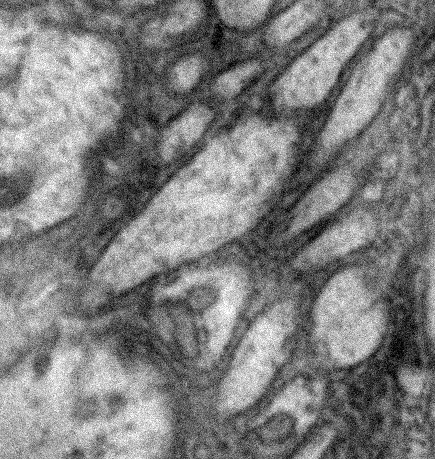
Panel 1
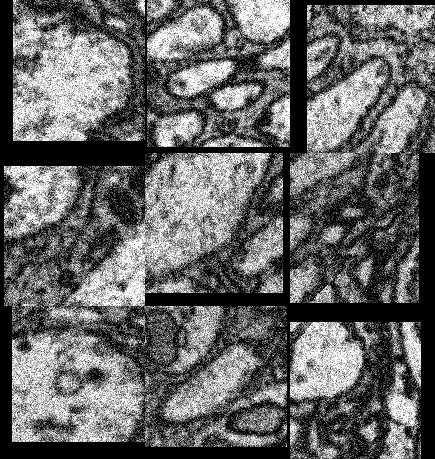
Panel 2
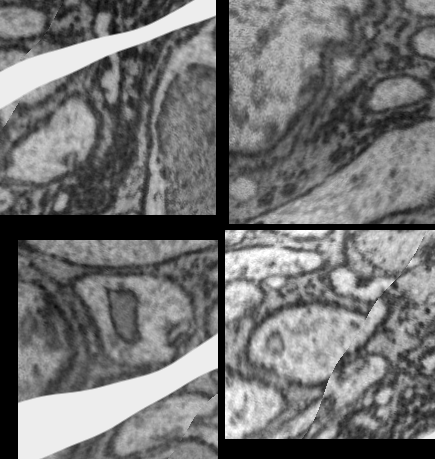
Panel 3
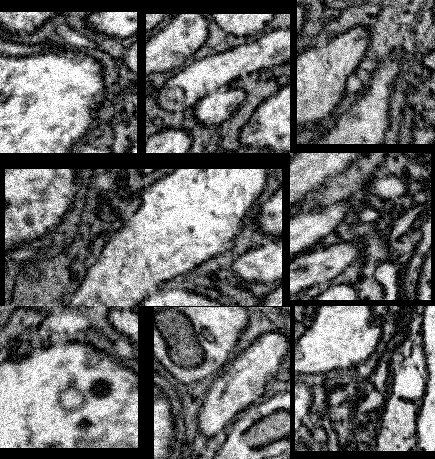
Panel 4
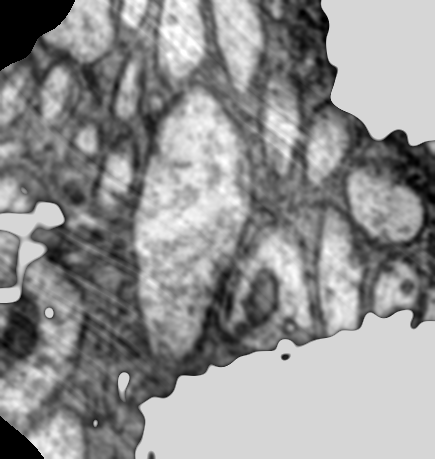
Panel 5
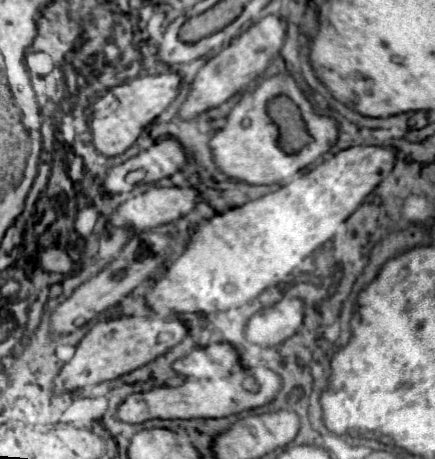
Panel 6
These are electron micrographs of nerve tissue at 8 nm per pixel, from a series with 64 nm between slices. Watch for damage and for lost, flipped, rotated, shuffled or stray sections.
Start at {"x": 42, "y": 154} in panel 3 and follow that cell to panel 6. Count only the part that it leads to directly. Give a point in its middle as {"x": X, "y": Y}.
{"x": 116, "y": 116}

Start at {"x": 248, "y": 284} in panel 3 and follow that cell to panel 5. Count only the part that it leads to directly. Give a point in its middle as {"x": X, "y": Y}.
{"x": 132, "y": 77}

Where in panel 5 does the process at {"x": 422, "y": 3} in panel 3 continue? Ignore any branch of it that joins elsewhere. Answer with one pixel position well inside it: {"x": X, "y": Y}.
{"x": 60, "y": 91}

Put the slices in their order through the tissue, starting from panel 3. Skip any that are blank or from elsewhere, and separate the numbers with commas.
3, 6, 4, 2, 1, 5

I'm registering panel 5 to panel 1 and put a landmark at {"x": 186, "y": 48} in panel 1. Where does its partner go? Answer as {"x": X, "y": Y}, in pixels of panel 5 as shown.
{"x": 73, "y": 117}

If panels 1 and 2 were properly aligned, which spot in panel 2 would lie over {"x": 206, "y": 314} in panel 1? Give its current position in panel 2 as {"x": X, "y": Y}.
{"x": 189, "y": 329}

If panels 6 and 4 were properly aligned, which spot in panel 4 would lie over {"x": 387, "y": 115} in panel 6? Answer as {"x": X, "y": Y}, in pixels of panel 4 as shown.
{"x": 51, "y": 356}

